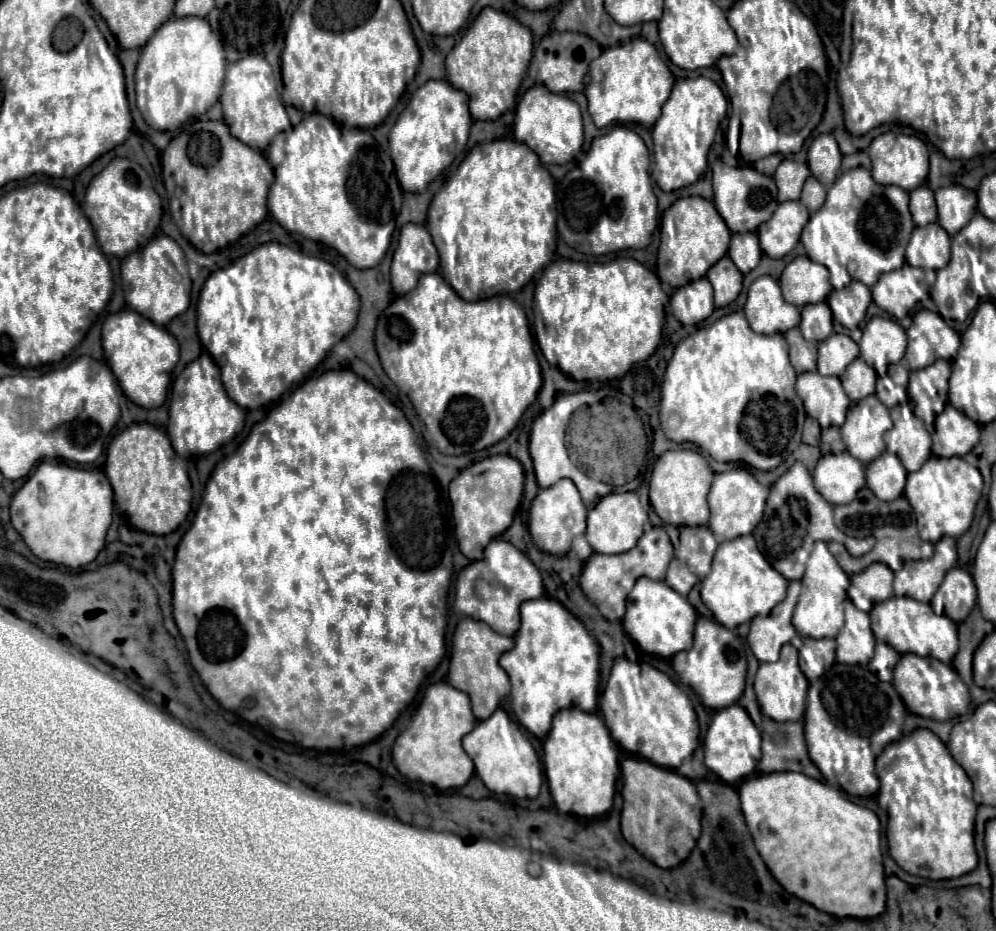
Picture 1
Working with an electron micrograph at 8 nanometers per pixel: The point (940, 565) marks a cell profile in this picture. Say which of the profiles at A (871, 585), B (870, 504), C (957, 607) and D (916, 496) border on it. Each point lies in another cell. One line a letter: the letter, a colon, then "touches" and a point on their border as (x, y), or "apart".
A: touches (892, 584)
B: touches (927, 557)
C: touches (941, 582)
D: touches (945, 535)

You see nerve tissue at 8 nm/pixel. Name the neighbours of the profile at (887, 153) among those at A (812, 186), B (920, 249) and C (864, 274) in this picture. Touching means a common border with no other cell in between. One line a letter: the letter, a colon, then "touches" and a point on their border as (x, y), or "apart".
A: apart
B: apart
C: touches (887, 185)

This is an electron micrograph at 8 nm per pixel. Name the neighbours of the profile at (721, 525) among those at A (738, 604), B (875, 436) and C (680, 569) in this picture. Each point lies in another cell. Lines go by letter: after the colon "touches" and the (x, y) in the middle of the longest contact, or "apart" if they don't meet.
A: touches (735, 538)
B: apart
C: apart

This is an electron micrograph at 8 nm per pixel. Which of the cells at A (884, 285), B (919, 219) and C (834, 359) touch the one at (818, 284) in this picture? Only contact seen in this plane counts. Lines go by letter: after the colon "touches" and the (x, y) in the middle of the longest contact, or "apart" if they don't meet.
A: apart
B: apart
C: apart

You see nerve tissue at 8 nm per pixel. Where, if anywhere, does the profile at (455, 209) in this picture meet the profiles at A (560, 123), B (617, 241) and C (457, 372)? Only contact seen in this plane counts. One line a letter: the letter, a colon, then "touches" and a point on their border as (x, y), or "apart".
A: touches (531, 151)
B: touches (556, 210)
C: touches (466, 299)

